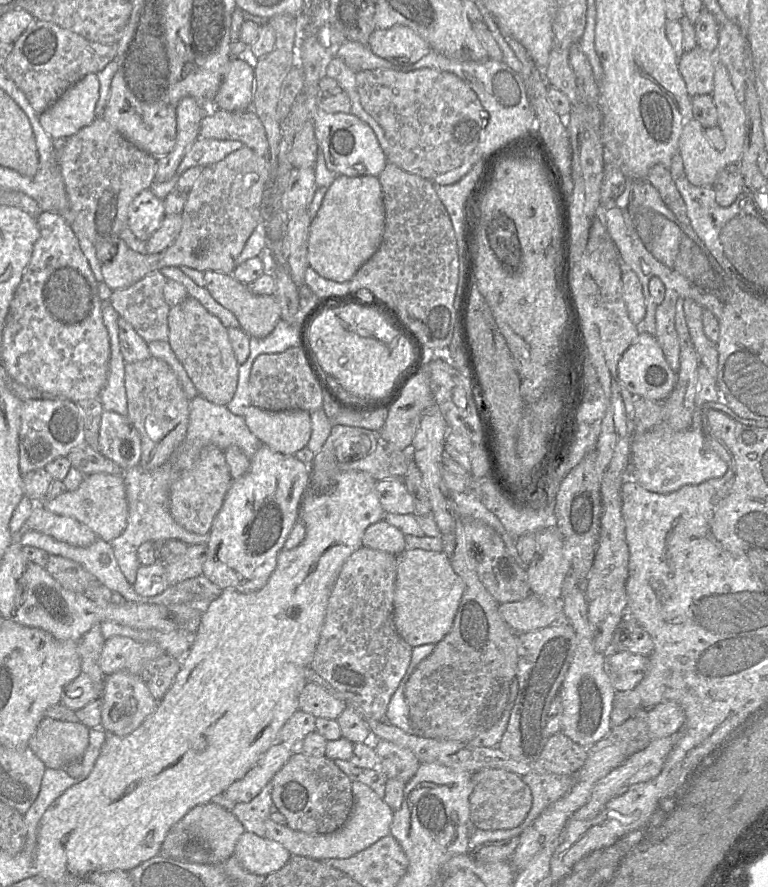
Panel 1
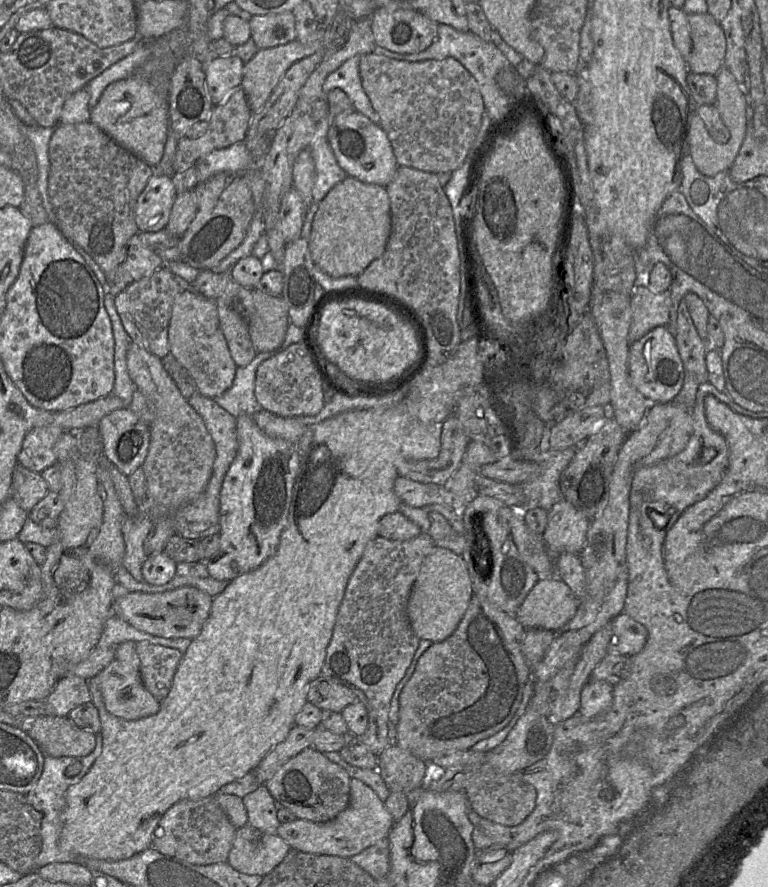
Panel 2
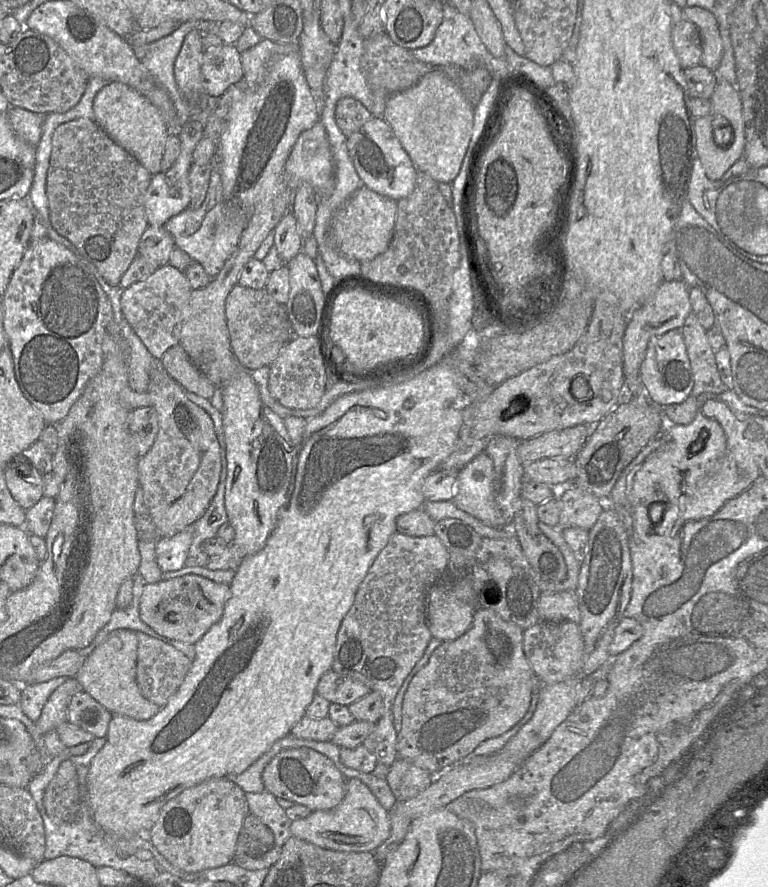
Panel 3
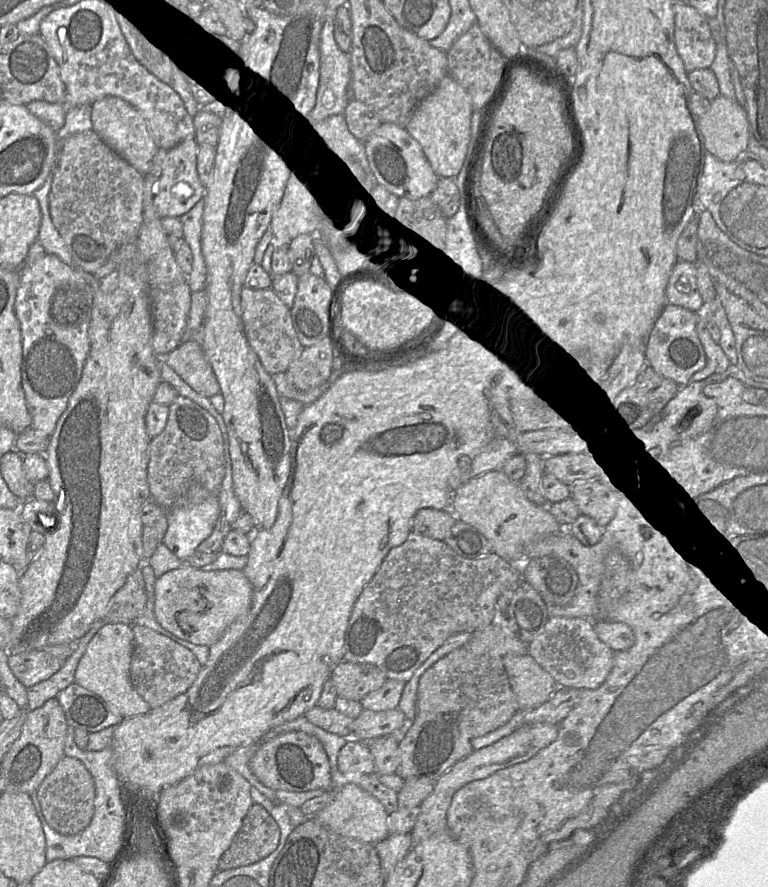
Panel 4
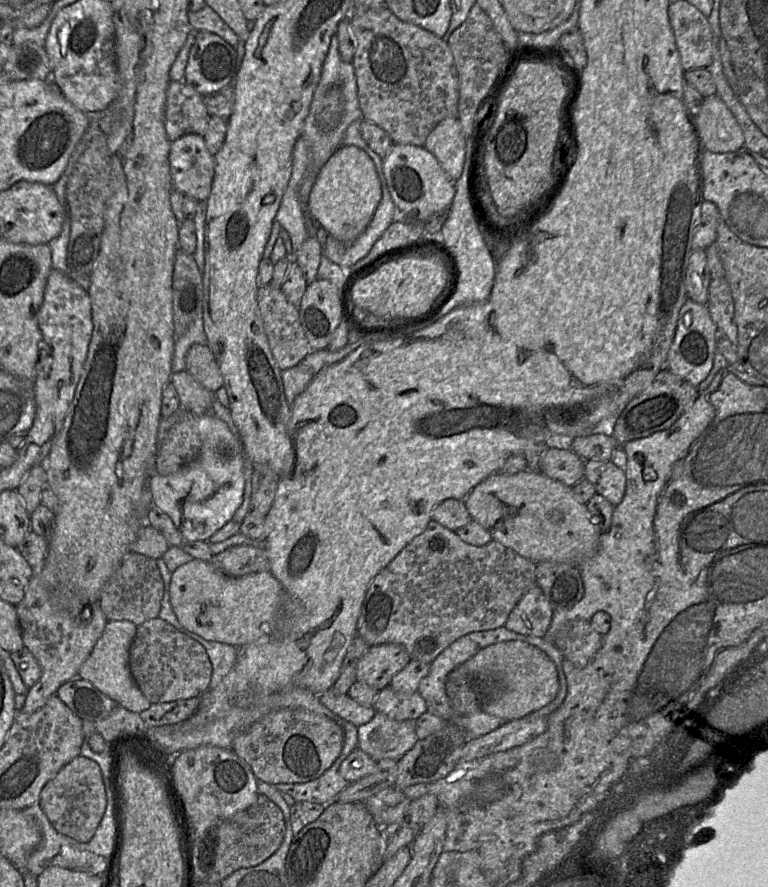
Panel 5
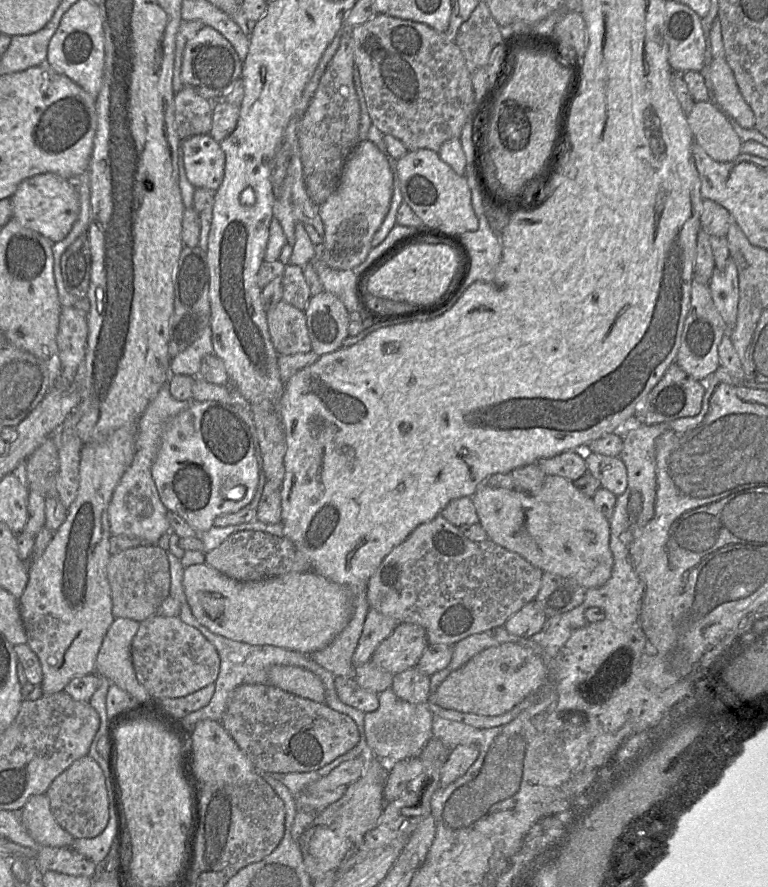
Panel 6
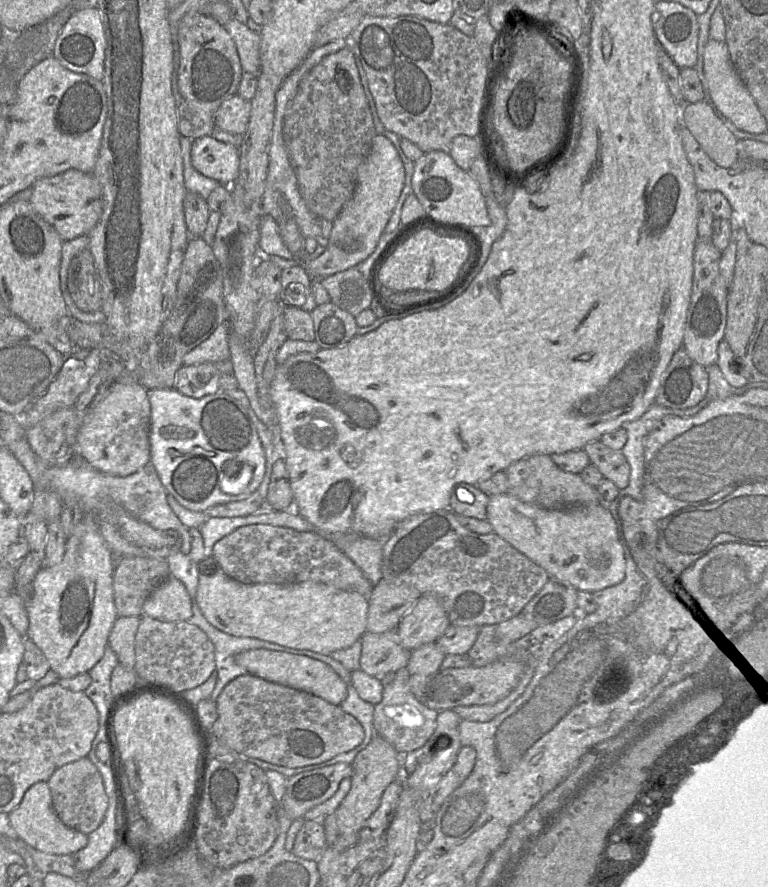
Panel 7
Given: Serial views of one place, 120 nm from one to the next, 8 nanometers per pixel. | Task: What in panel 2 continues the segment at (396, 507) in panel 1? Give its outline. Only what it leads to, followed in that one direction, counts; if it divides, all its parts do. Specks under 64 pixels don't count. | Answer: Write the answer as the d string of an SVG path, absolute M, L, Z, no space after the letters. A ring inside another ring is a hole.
M405 477L394 482L394 492L403 504L412 507L426 507L441 503L442 485L424 484Z

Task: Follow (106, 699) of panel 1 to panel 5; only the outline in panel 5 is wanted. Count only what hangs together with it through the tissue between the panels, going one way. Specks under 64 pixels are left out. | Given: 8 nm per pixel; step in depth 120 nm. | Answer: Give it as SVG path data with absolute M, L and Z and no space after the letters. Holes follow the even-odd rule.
M108 621L91 654L81 665L77 677L92 683L117 705L129 711L140 713L147 710L152 703L141 692L130 671L130 647L136 631L137 626L131 621Z

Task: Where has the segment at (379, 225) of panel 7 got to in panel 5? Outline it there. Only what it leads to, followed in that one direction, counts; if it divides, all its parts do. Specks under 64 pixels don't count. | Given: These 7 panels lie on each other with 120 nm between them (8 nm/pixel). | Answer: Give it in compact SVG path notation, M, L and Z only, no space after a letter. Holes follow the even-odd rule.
M354 121L344 134L342 146L316 177L307 201L306 214L316 220L316 228L322 226L341 243L351 244L365 231L382 199L380 178L385 178L383 158L361 137L360 121Z

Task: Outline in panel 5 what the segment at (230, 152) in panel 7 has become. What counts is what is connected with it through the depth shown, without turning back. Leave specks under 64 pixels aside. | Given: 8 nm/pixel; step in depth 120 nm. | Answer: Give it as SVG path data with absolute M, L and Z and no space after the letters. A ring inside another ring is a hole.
M186 134L171 142L169 165L172 189L198 201L208 199L214 178L215 155L208 151L203 136Z

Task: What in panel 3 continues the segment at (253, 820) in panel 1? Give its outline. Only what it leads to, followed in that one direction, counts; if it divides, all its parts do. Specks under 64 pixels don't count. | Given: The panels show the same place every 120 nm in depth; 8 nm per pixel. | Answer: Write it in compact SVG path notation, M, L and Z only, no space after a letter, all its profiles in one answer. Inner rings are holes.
M267 790L262 793L245 793L245 795L249 813L254 814L262 823L272 830L275 846L282 848L291 836L290 826L292 825L292 821L287 817L286 810L278 804L277 798Z

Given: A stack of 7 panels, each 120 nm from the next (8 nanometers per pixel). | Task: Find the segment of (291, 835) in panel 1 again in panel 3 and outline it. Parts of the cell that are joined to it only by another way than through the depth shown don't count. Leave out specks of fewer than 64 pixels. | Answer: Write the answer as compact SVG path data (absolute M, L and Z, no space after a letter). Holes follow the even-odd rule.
M347 779L345 796L341 803L331 810L317 810L308 817L292 822L291 835L301 840L310 842L324 849L342 852L374 852L382 845L391 834L389 813L385 810L369 787L359 779Z

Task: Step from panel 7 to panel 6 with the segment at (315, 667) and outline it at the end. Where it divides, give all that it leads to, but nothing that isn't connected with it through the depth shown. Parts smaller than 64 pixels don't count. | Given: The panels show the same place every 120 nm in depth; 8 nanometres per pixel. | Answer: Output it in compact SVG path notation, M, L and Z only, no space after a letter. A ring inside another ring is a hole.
M272 666L268 671L268 684L314 702L325 702L325 688L321 679L301 667Z

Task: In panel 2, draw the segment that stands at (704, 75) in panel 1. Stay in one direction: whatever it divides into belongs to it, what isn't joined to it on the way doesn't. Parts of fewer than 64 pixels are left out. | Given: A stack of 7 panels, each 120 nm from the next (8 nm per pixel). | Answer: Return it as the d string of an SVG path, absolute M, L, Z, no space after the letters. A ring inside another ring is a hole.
M709 13L688 14L692 50L686 59L688 71L716 76L726 50L724 32Z

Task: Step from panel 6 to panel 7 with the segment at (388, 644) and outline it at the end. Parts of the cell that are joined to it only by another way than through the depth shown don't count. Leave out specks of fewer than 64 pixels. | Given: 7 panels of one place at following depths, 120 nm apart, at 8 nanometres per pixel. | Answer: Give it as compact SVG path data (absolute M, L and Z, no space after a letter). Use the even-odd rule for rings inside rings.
M424 594L396 627L401 644L413 651L424 644L436 642L449 628L450 621L440 601Z

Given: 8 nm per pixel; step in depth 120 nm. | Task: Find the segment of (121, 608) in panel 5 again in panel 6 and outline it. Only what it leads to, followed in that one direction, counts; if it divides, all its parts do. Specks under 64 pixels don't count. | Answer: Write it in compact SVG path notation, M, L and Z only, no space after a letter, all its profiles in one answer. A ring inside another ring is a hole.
M141 545L110 556L107 577L111 586L112 614L142 622L157 614L170 592L170 568L167 551L158 545Z

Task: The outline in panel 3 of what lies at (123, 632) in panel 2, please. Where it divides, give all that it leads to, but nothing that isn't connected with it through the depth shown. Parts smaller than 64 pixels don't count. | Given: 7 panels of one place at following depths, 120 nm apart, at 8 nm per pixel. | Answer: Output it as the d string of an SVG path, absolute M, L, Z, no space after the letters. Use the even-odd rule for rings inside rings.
M136 573L133 577L133 598L130 605L125 609L115 609L111 614L108 623L96 634L92 644L96 647L114 630L128 629L134 632L142 632L152 638L161 640L164 636L146 625L139 616L139 602L143 587L146 584L141 575Z

